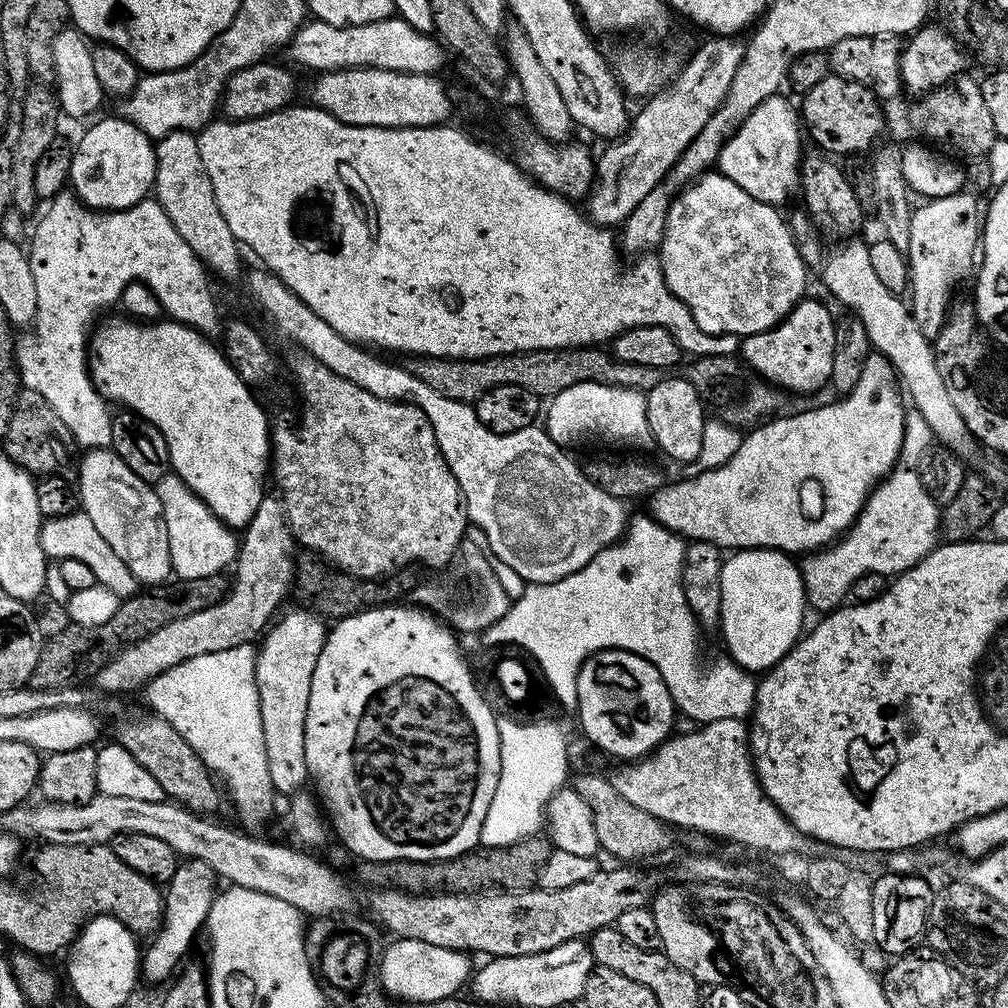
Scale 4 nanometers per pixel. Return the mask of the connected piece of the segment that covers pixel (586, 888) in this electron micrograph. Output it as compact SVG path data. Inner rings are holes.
M616 866L609 872L598 870L586 882L565 888L541 888L533 886L525 891L483 891L476 895L470 893L433 892L431 895L412 895L398 889L373 891L372 904L380 915L379 923L389 928L393 937L401 940L421 940L434 946L453 948L456 952L473 954L485 952L496 958L539 957L546 950L558 947L562 942L577 938L591 937L600 928L615 925L618 914L625 910L645 907L654 895L654 883L640 866Z

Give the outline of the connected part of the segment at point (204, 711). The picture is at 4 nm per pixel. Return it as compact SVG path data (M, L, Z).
M251 643L242 646L234 646L230 650L218 650L214 654L198 654L198 658L190 658L182 663L174 666L153 677L146 685L146 693L148 692L148 700L154 704L153 711L162 717L166 722L170 722L170 726L174 726L174 730L178 730L178 734L182 734L182 738L186 738L186 742L190 742L190 746L200 756L200 761L208 767L209 772L215 774L221 781L222 779L228 783L228 792L232 795L232 800L236 803L236 808L248 820L264 820L272 812L272 796L274 797L274 789L270 780L270 766L266 752L266 738L263 730L263 716L260 709L260 695L258 694L258 686L256 685L256 653L257 649Z

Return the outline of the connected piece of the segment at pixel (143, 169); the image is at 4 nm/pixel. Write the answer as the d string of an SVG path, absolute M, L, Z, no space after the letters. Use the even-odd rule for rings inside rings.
M113 114L108 116L105 120L100 120L97 124L92 124L80 136L80 141L75 141L74 151L72 153L72 165L70 166L70 188L75 193L76 199L80 201L85 207L95 210L103 210L106 212L122 211L124 208L132 207L140 200L145 199L153 191L156 182L156 149L154 141L148 137L138 126L134 126L126 119L119 115Z

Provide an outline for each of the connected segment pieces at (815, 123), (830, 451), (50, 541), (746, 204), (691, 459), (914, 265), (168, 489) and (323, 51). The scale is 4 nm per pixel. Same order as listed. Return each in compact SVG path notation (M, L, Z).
M829 74L809 92L803 93L804 100L798 104L803 127L812 135L817 149L837 157L848 156L851 152L871 149L877 143L880 131L884 128L884 112L881 101L864 84Z
M875 350L869 351L866 366L862 366L862 375L858 378L854 390L841 395L839 399L840 401L837 404L824 404L821 408L808 408L805 412L794 413L793 416L780 414L775 418L769 419L763 426L753 427L750 434L748 434L752 436L745 435L741 439L737 452L725 464L716 468L697 471L689 480L680 480L677 484L665 483L657 488L655 492L647 497L646 503L648 503L649 508L647 508L647 511L652 519L657 520L663 528L668 528L671 532L676 533L677 536L687 538L692 542L715 544L721 550L776 548L780 552L789 554L797 554L796 552L807 554L833 543L856 523L856 516L863 510L864 504L868 501L868 495L896 465L896 459L900 456L900 447L902 446L904 417L906 415L906 404L902 399L902 388L898 383L896 371L892 369L892 363L884 357L883 353Z
M83 510L71 512L68 516L53 516L45 519L40 526L40 541L45 556L53 561L78 558L78 562L90 566L96 582L106 586L115 596L127 598L136 595L138 581L134 578L130 566L126 566L126 562L114 552L110 542L106 542L106 538L98 534L94 522L90 522L90 518Z
M704 174L699 179L695 179L669 203L664 228L664 240L661 241L658 247L660 267L664 269L664 280L667 282L669 290L675 294L677 300L681 300L691 310L692 317L696 319L700 328L707 332L727 334L737 338L753 336L759 332L770 330L775 324L786 319L794 305L800 303L807 293L805 290L808 284L808 265L801 257L799 243L795 239L792 241L792 232L788 229L787 222L776 213L779 211L773 205L756 201L750 194L746 194L741 186L735 185L726 176L721 174L712 175Z
M665 376L660 383L656 383L646 395L647 418L655 445L678 462L695 463L700 448L707 417L704 401L697 394L693 384L687 377Z
M968 190L947 193L913 211L910 246L905 252L909 271L912 317L924 337L934 340L947 319L952 290L973 269L982 234L982 210Z
M175 474L163 476L155 485L158 502L162 502L162 514L166 522L166 534L170 542L170 558L173 573L179 579L206 578L215 572L224 572L238 555L238 536L208 509L206 502L198 498Z
M312 18L293 36L286 53L293 60L293 65L316 68L317 73L332 72L336 68L381 68L395 72L436 74L441 71L439 68L444 62L443 47L445 45L435 35L419 32L399 18L346 26L330 26Z

